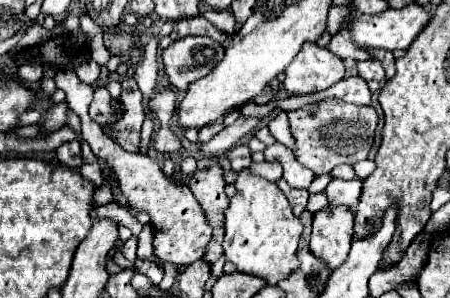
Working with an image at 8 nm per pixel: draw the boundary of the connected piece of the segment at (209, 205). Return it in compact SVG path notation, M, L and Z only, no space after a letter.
M211 165L207 169L199 169L195 171L189 179L187 179L187 187L191 189L191 193L195 195L195 199L201 203L201 207L205 209L207 221L213 227L213 237L209 241L209 247L205 249L205 261L207 263L215 263L221 255L223 255L223 213L229 207L229 199L223 191L225 187L225 179L223 179L223 169L221 165Z

